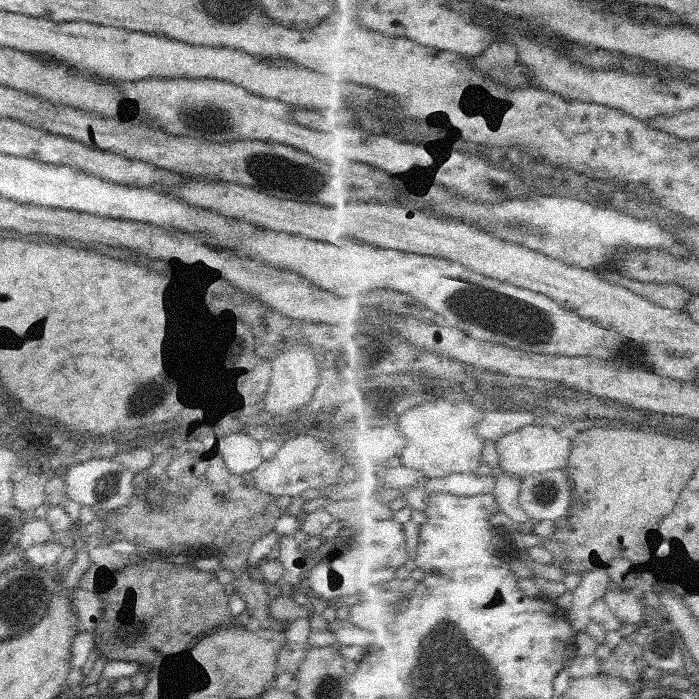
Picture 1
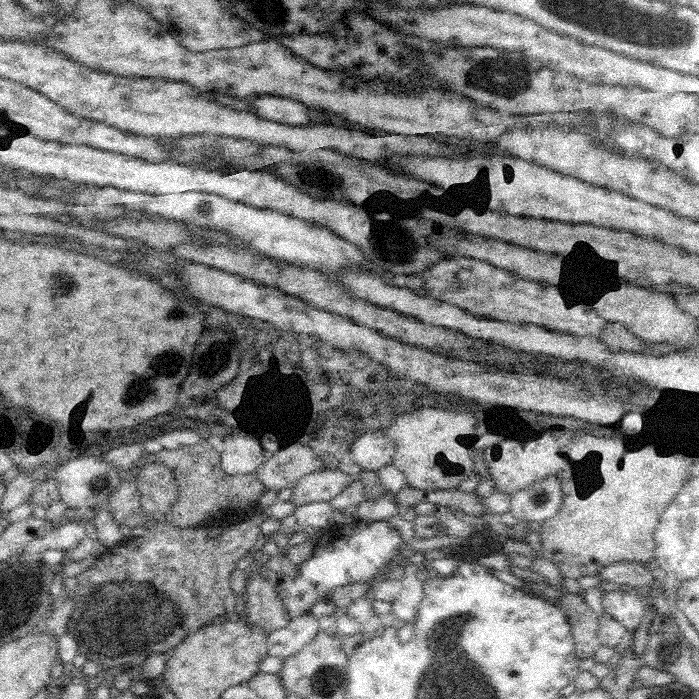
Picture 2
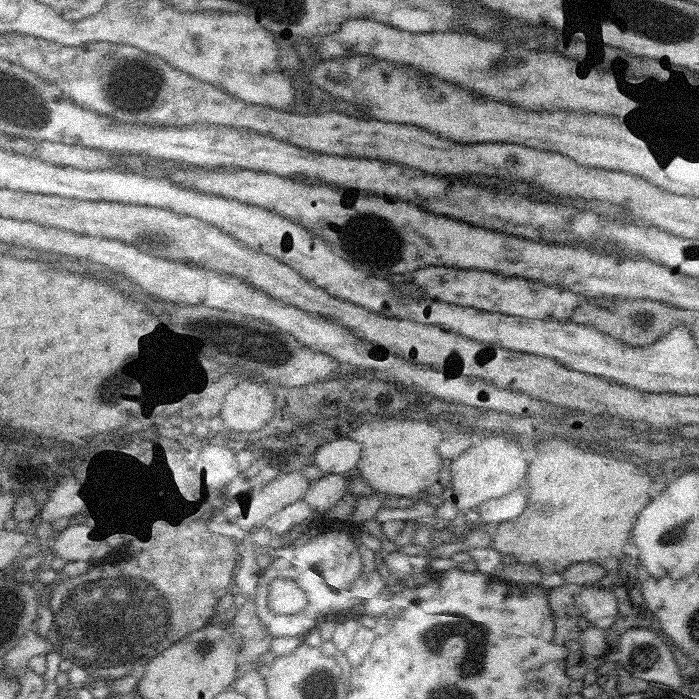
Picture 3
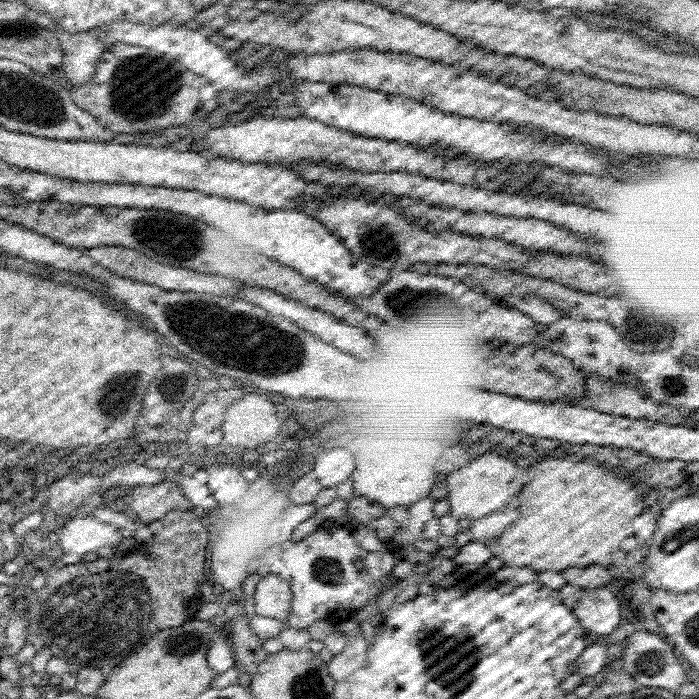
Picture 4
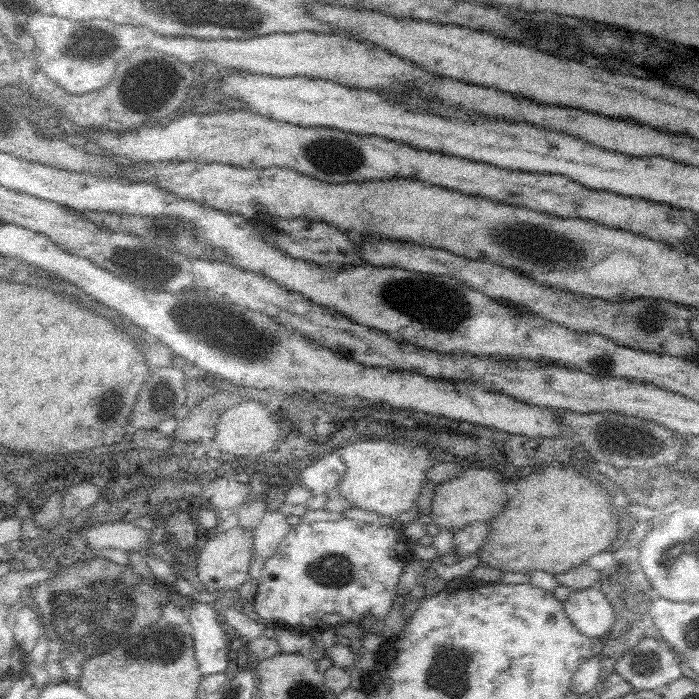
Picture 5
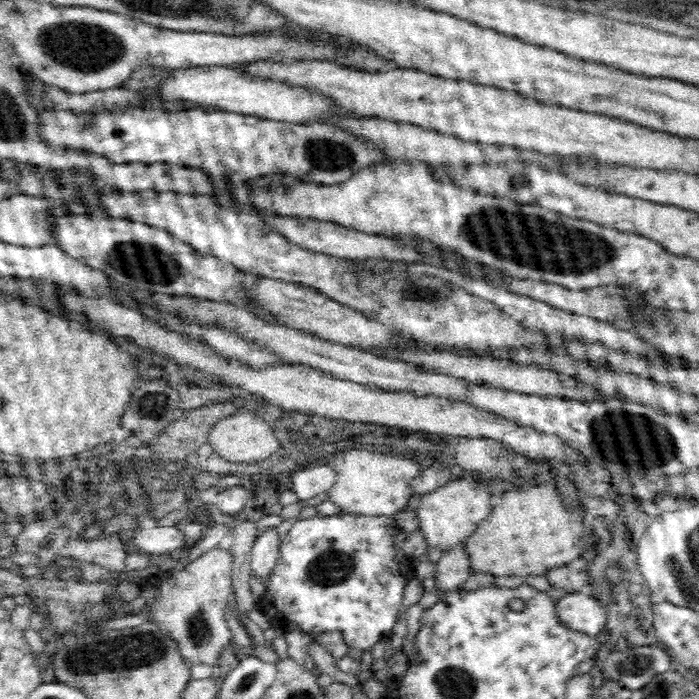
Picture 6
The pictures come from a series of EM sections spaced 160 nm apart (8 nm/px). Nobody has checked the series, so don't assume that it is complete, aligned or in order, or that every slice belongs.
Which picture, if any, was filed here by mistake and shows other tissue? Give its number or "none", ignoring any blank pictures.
none

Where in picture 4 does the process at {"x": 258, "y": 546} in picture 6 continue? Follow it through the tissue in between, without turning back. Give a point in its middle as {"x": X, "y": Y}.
{"x": 281, "y": 530}

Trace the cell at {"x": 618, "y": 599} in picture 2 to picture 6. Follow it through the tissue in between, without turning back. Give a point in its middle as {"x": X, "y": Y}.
{"x": 579, "y": 612}

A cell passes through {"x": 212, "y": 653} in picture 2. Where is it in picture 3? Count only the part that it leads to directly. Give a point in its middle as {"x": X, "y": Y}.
{"x": 186, "y": 679}

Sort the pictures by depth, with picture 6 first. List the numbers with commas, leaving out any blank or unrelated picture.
6, 5, 4, 3, 2, 1

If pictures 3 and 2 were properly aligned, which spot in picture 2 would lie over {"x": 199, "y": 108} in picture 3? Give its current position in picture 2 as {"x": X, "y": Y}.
{"x": 194, "y": 114}

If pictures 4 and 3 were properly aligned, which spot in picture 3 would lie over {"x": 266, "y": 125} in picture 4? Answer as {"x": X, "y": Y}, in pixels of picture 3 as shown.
{"x": 257, "y": 121}

